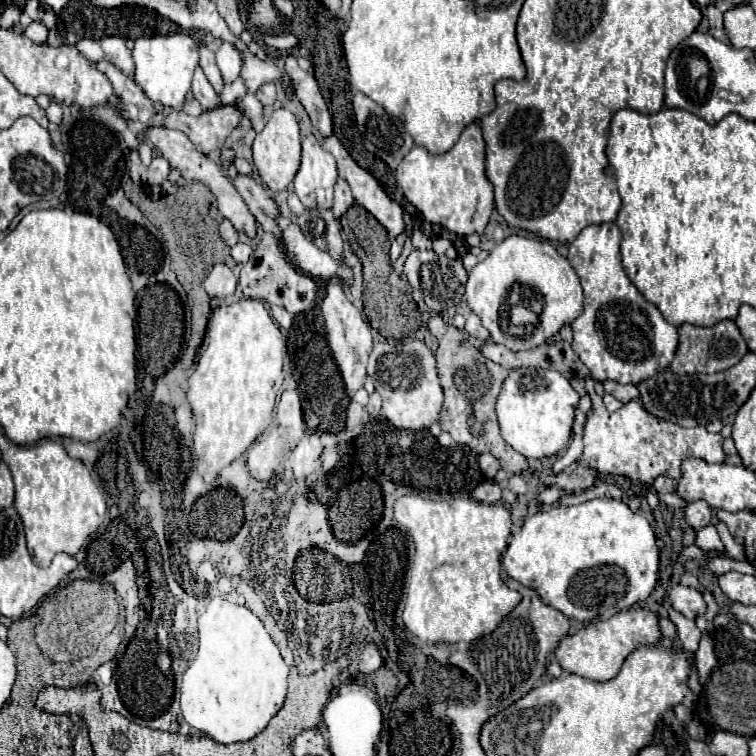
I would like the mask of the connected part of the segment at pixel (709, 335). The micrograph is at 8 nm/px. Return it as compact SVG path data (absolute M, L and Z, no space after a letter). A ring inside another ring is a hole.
M722 320L710 328L694 326L694 324L682 324L678 328L680 340L674 354L674 360L670 364L670 370L676 374L714 374L732 368L740 362L740 330L732 320Z

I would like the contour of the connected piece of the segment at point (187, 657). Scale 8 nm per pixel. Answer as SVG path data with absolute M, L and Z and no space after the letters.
M178 596L176 600L178 604L174 608L174 624L170 628L169 653L174 682L176 682L174 698L178 700L180 712L174 728L162 731L184 735L198 733L220 744L252 740L268 726L272 716L278 714L278 710L284 704L288 688L288 666L284 664L264 624L246 606L232 604L222 596L204 598L198 616L192 616L192 604L188 604L188 596Z

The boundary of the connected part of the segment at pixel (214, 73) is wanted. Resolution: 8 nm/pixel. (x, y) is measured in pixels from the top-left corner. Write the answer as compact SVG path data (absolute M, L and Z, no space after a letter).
M200 46L200 68L204 70L208 82L212 84L212 88L220 94L222 88L224 88L224 82L222 82L222 74L216 66L216 58L214 58L214 52L208 50L206 46Z

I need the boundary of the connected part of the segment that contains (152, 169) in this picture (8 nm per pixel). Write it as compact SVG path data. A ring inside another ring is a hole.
M156 156L152 160L152 164L148 166L148 184L164 184L168 180L168 174L170 174L170 164L168 160L164 160L162 156Z

